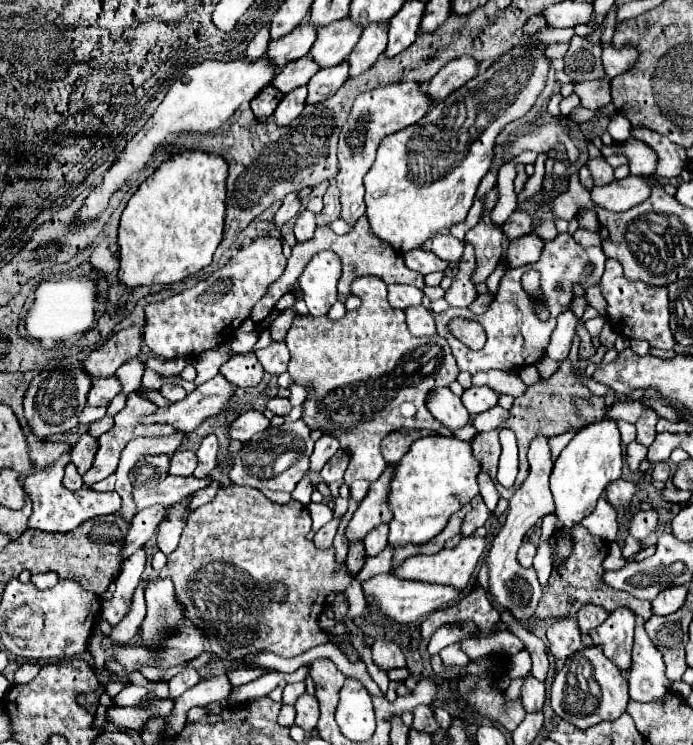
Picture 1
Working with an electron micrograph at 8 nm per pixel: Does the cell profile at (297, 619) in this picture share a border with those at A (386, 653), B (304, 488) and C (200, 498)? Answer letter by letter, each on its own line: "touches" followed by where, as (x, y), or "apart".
A: apart
B: touches (300, 502)
C: touches (209, 501)

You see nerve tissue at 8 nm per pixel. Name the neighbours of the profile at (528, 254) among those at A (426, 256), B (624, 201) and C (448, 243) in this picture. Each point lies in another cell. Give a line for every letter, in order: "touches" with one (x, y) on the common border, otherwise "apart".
A: apart
B: apart
C: apart

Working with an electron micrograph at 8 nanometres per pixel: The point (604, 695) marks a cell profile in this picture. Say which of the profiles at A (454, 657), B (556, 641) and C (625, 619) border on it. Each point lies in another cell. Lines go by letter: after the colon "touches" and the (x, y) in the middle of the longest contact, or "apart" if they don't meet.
A: apart
B: touches (575, 652)
C: touches (607, 657)

